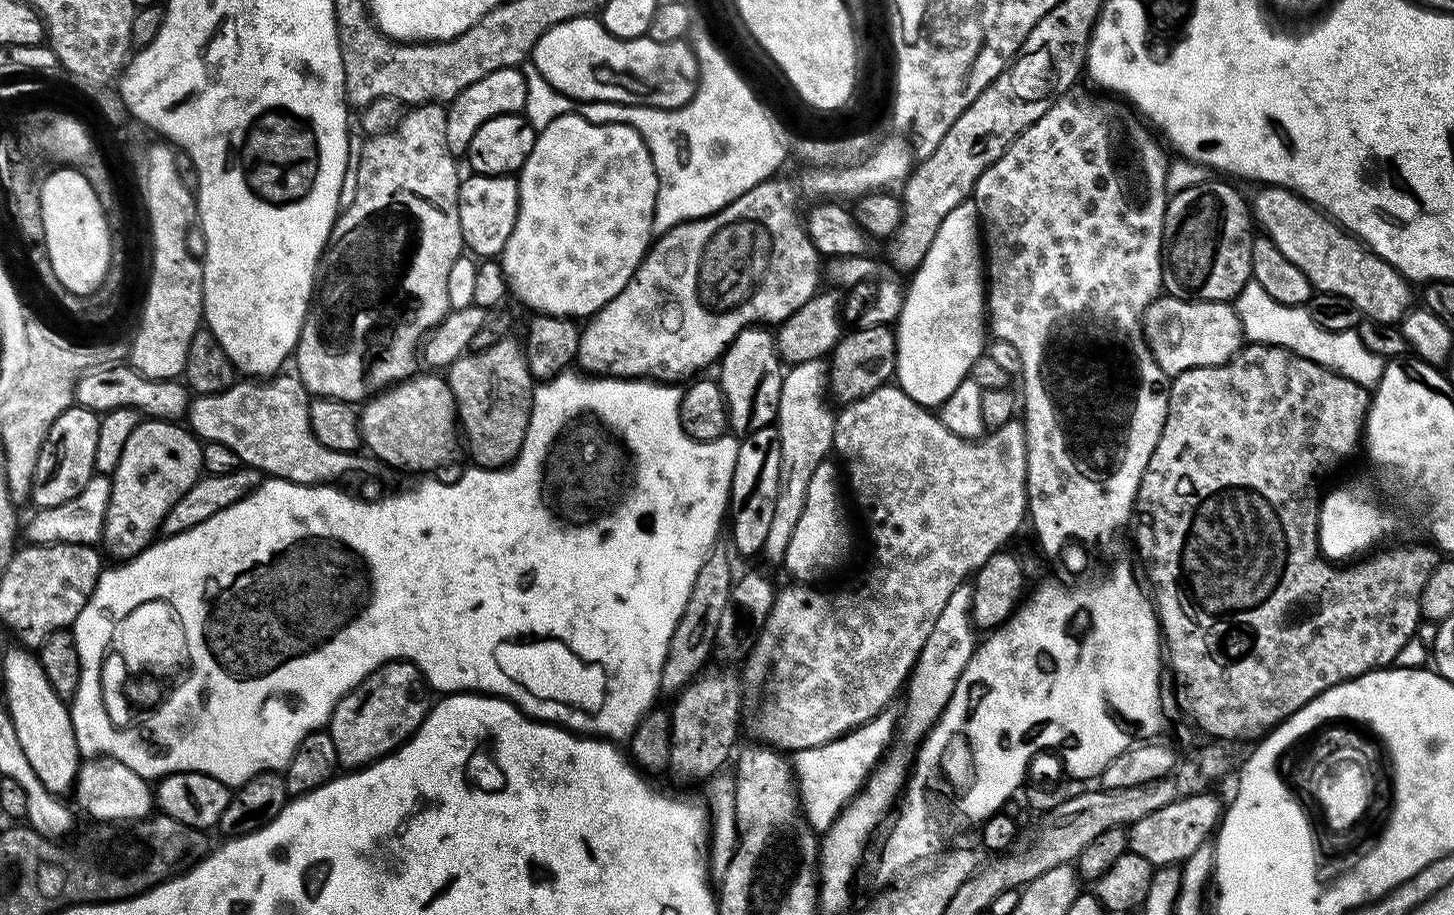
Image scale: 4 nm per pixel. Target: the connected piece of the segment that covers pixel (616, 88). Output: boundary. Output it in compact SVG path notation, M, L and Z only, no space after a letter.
M579 16L546 30L546 34L538 38L530 60L554 90L570 97L573 102L605 100L616 104L645 105L658 109L680 108L691 102L700 78L699 63L687 43L674 40L663 44L649 38L623 40L606 31L599 19L592 16Z

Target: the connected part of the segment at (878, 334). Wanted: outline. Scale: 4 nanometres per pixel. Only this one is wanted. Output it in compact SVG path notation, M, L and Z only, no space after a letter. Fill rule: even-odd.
M887 324L857 327L855 331L845 331L830 353L830 392L840 399L841 405L853 404L858 398L878 390L896 374L895 331Z

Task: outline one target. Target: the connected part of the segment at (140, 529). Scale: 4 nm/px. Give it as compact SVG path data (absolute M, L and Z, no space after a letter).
M141 419L130 438L126 438L126 446L122 446L122 458L118 458L118 466L110 474L112 489L110 502L106 506L103 547L108 547L109 554L117 556L116 560L120 562L129 561L139 555L157 539L166 514L170 514L170 506L174 506L174 502L178 502L178 498L182 498L182 494L186 494L186 490L194 486L194 482L200 479L203 472L201 441L183 423Z

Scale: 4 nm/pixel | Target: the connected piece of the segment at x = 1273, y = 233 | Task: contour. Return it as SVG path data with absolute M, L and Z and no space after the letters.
M1264 186L1259 189L1256 197L1251 197L1250 211L1253 221L1258 225L1263 235L1270 237L1274 246L1310 278L1313 289L1318 292L1329 292L1330 294L1342 294L1342 298L1350 298L1354 306L1369 320L1376 320L1379 324L1395 325L1403 320L1404 313L1413 307L1412 288L1413 285L1400 275L1394 266L1390 266L1382 258L1378 258L1371 248L1364 247L1351 232L1344 231L1339 224L1330 216L1325 216L1319 208L1314 207L1308 200L1297 196L1289 188L1278 188L1275 186Z

